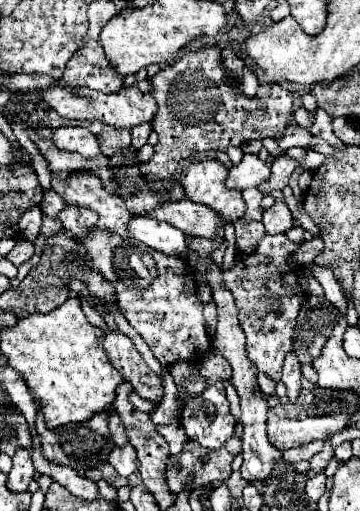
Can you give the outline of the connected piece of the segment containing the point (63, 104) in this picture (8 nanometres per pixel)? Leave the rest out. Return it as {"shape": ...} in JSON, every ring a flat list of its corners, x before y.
{"shape":[[148,79,136,81,133,86,123,87,110,95,98,93,92,89,82,89,82,87,48,87,42,91,42,101,66,119,98,119,112,127,134,127,144,121,152,121,156,113,156,101,152,97,153,90]]}

